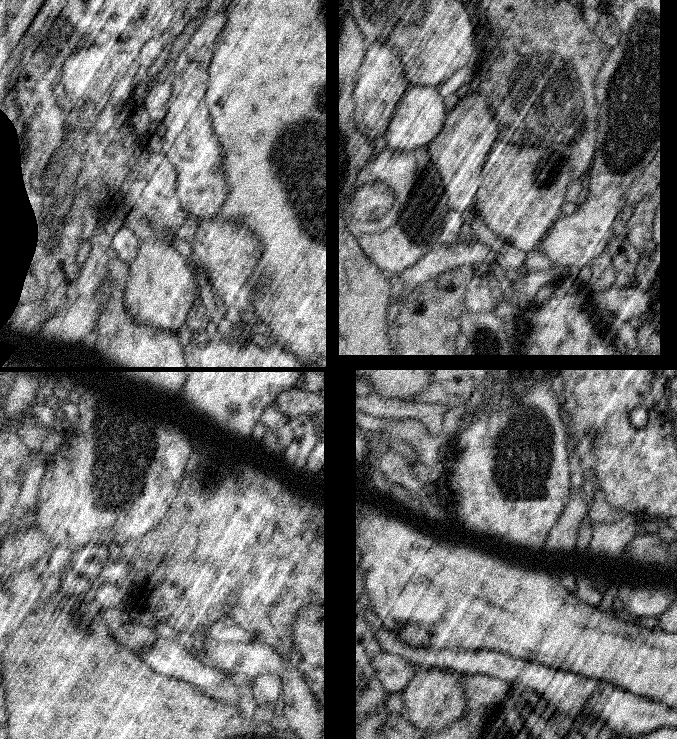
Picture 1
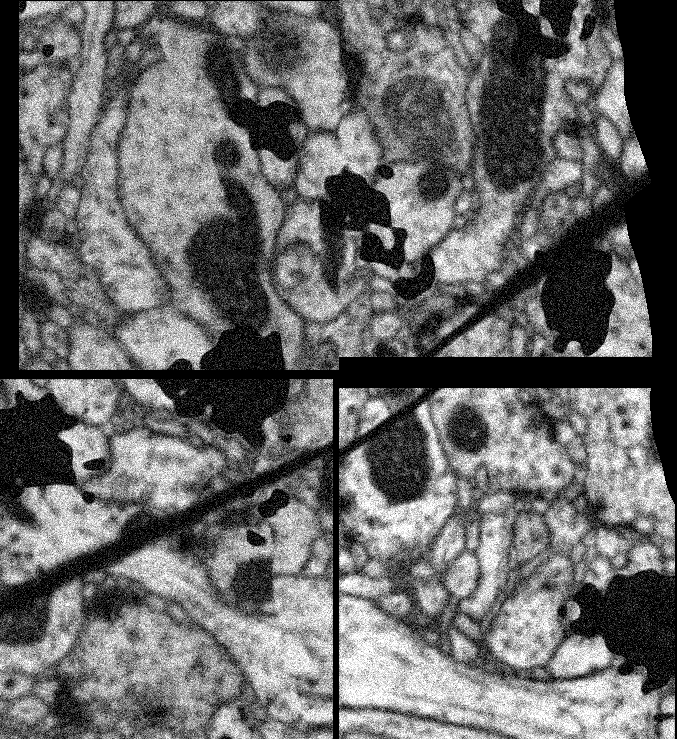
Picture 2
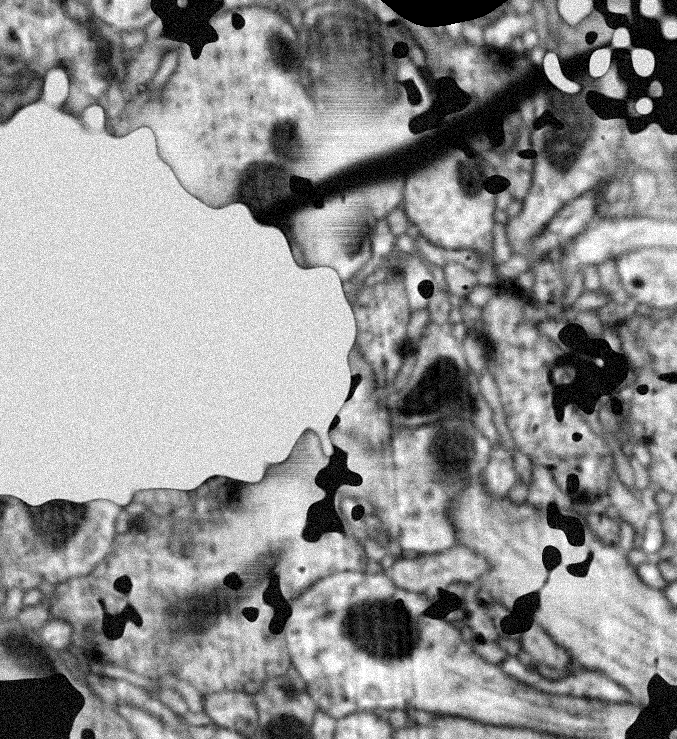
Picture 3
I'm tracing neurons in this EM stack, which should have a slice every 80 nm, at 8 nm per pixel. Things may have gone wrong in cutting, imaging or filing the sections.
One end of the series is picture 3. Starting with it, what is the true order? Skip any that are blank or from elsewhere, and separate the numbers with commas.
3, 1, 2

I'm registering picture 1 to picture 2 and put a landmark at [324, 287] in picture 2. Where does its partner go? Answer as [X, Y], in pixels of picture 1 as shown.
[399, 229]

